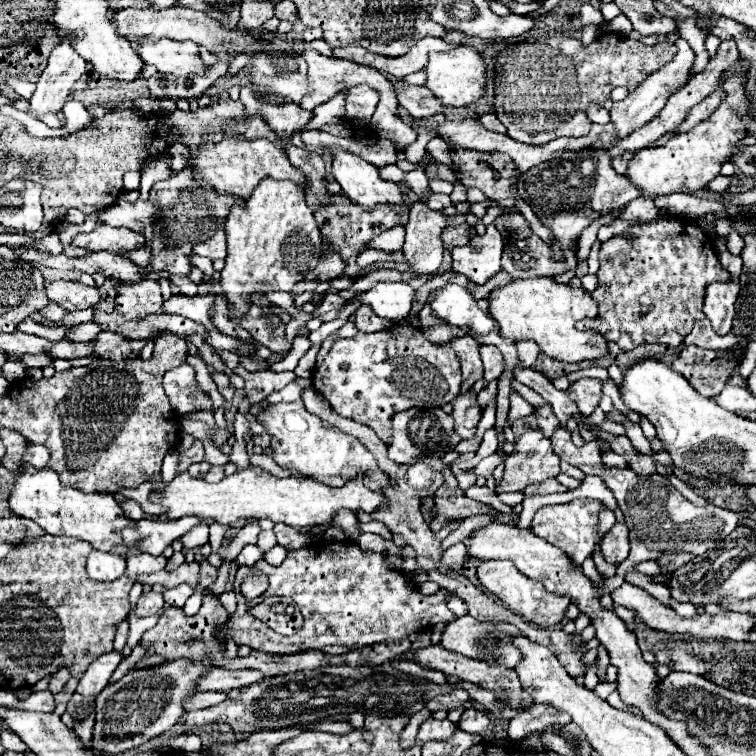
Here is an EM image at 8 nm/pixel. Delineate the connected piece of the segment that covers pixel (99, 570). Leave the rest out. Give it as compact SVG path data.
M92 550L88 556L86 570L94 580L116 580L124 574L126 560L122 556L110 554L110 552Z

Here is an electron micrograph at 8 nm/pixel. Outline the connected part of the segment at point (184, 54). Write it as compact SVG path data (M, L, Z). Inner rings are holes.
M174 40L148 42L138 48L138 54L144 60L144 64L156 66L158 72L162 74L174 74L174 76L198 74L202 76L208 70L194 42L174 42Z

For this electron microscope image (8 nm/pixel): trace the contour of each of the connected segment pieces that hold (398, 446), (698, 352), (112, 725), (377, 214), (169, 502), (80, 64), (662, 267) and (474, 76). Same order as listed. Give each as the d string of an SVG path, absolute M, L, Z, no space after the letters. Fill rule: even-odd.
M410 408L392 418L392 444L388 448L390 460L398 464L408 464L414 458L420 456L438 456L442 458L446 452L452 452L458 442L462 440L454 432L454 420L450 414L446 414L442 408Z
M686 346L672 362L672 368L680 372L698 394L716 398L740 364L744 346L734 346L728 352L732 352L732 360L722 358L718 350Z
M172 660L156 668L130 670L124 678L108 684L96 696L96 724L92 732L92 748L96 752L118 754L130 748L140 748L152 738L170 730L184 714L182 698L196 692L196 680L210 668L210 662Z
M338 194L332 196L332 202L322 206L314 216L316 216L316 222L318 222L320 230L330 240L330 244L324 246L324 248L340 252L342 260L346 260L346 264L348 264L346 272L344 272L346 276L364 276L366 268L358 268L356 258L358 258L360 250L366 248L366 240L370 240L372 236L382 234L388 228L398 226L398 222L400 222L400 216L394 212L392 206L376 206L374 210L362 210L358 204L352 204L344 196L338 196Z
M250 466L242 472L226 476L218 484L210 484L202 478L192 478L188 472L176 476L168 486L164 496L150 494L152 502L158 502L168 508L168 514L158 516L164 520L176 520L184 516L200 516L204 520L214 518L224 526L232 526L238 518L270 518L272 522L284 522L288 526L318 526L330 524L338 510L350 510L358 516L358 512L372 514L388 504L386 496L380 492L372 492L362 484L362 480L350 480L342 488L330 488L316 480L308 478L276 478L270 472L264 472L258 466Z
M62 38L62 42L52 50L46 70L42 72L36 92L30 100L32 108L50 112L50 108L66 102L72 84L86 74L84 58L72 48L72 38Z
M666 218L666 220L656 220L656 222L648 222L648 224L642 224L642 226L632 226L630 228L634 232L634 242L628 242L622 234L620 236L614 236L612 240L604 242L602 248L600 248L600 268L596 272L596 278L598 278L598 286L596 290L592 292L592 298L598 302L598 324L600 324L600 334L608 340L608 342L616 342L622 350L634 350L636 346L644 344L644 342L650 342L650 344L664 344L664 346L680 346L682 340L686 338L686 334L690 334L692 326L696 320L702 320L704 318L704 312L702 312L702 304L704 304L704 294L706 294L706 286L710 282L728 282L730 280L730 274L722 268L722 264L718 262L718 256L716 256L716 250L714 250L714 244L712 240L704 234L702 228L694 226L694 224L684 224L682 220L674 220L674 218Z
M458 46L448 52L432 52L426 66L426 86L440 98L446 106L468 106L476 104L484 96L486 86L486 64L482 54L472 46Z

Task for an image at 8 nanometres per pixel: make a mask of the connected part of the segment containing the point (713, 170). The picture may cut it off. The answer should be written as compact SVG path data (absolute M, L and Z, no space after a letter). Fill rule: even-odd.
M740 58L738 68L742 70L742 76L726 78L726 82L722 84L726 96L708 120L696 124L686 134L672 136L664 146L638 150L634 158L628 162L626 176L642 190L644 198L656 198L656 196L666 196L666 194L684 192L684 190L696 192L720 174L720 166L724 162L730 162L740 152L740 140L748 134L742 124L742 118L744 116L752 118L752 114L750 114L748 96L746 96L746 80L748 80L750 66L746 60Z

